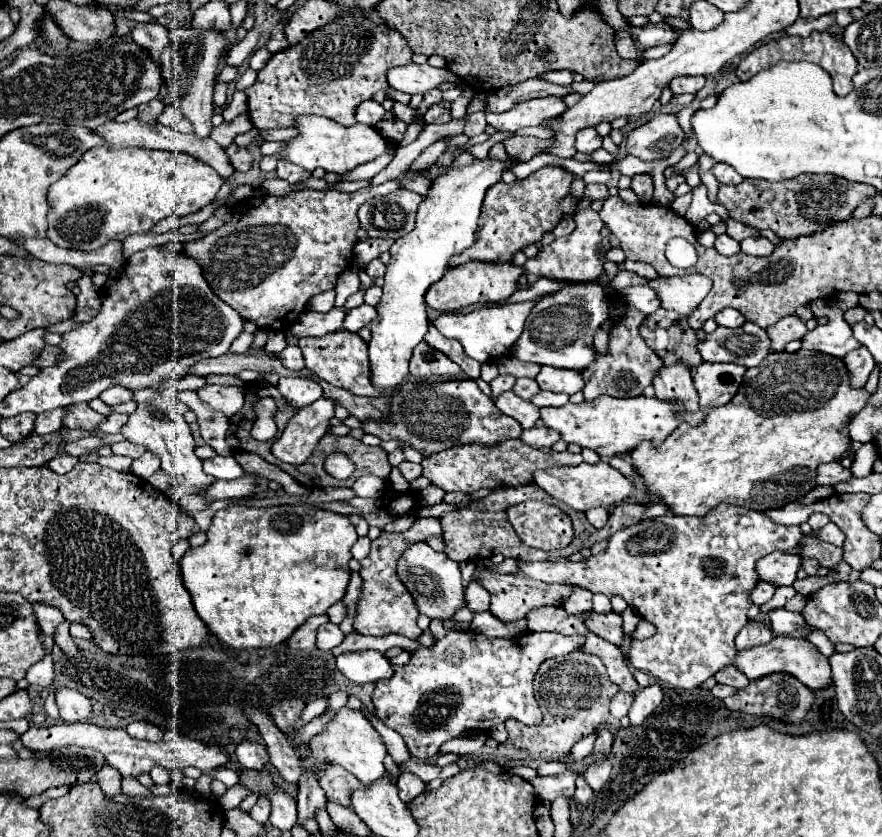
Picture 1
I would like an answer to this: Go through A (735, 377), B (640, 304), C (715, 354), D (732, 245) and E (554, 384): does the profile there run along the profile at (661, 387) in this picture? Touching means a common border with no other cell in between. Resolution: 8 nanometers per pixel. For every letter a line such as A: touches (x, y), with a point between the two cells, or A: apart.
A: touches (695, 388)
B: apart
C: apart
D: apart
E: apart

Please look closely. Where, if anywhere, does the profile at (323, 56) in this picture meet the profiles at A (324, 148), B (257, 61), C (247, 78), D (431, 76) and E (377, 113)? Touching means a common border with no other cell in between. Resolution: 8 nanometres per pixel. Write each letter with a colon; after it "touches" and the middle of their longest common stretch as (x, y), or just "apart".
A: touches (327, 118)
B: touches (265, 63)
C: touches (253, 83)
D: touches (394, 68)
E: touches (357, 109)

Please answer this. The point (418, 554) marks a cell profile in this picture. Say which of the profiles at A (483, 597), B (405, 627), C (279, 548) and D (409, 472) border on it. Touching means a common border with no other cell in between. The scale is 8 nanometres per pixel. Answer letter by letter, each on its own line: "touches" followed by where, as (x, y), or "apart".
A: touches (465, 597)
B: touches (400, 578)
C: apart
D: apart

